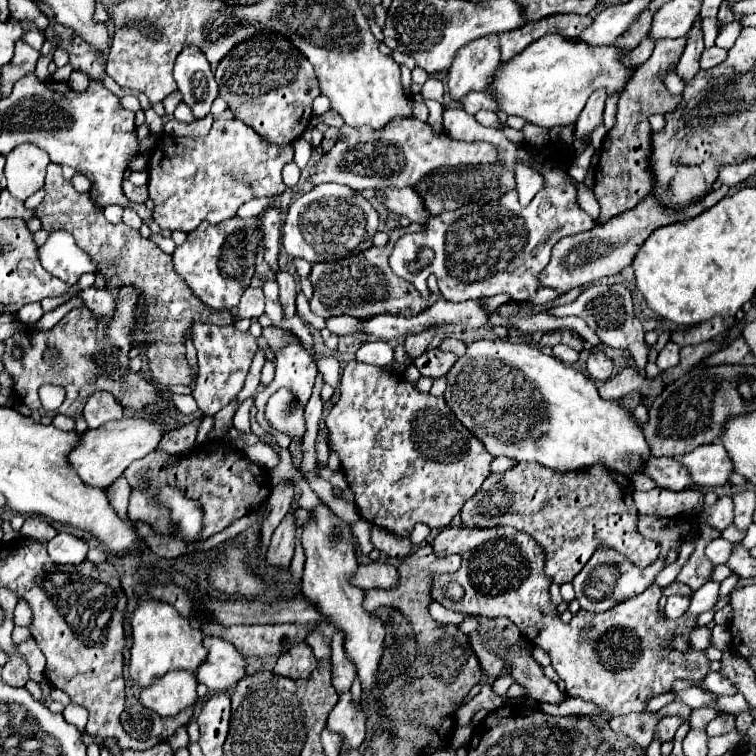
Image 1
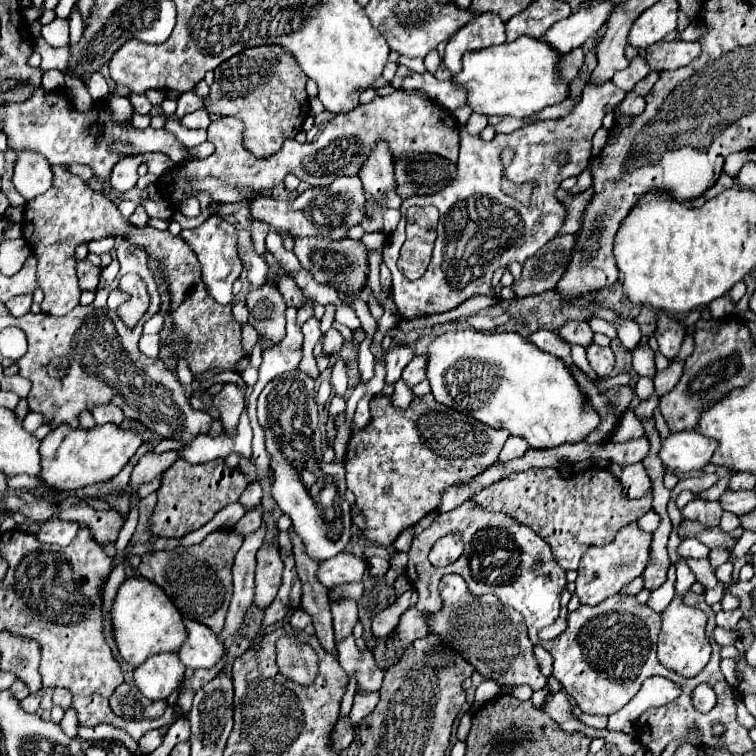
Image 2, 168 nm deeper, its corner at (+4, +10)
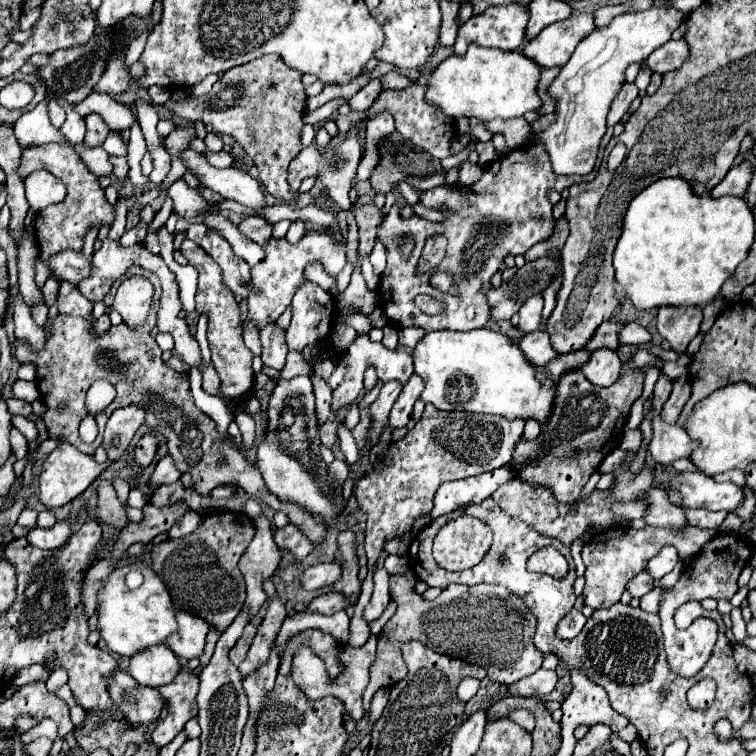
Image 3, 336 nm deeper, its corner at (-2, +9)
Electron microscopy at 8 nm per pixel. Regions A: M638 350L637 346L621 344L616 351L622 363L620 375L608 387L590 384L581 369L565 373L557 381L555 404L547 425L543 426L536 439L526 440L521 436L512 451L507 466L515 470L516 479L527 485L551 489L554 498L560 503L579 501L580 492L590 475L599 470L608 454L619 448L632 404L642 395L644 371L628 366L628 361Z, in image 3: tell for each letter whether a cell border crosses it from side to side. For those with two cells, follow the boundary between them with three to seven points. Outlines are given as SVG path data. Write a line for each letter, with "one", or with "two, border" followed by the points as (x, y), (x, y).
A: one

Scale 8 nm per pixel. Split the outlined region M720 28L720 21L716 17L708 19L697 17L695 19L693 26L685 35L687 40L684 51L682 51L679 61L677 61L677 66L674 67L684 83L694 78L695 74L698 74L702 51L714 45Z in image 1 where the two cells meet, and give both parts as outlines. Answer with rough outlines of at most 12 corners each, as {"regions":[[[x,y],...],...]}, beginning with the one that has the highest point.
{"regions":[[[701,17],[685,37],[684,51],[674,67],[684,83],[700,70],[705,49]],[[716,17],[701,19],[705,48],[714,45],[720,21]]]}

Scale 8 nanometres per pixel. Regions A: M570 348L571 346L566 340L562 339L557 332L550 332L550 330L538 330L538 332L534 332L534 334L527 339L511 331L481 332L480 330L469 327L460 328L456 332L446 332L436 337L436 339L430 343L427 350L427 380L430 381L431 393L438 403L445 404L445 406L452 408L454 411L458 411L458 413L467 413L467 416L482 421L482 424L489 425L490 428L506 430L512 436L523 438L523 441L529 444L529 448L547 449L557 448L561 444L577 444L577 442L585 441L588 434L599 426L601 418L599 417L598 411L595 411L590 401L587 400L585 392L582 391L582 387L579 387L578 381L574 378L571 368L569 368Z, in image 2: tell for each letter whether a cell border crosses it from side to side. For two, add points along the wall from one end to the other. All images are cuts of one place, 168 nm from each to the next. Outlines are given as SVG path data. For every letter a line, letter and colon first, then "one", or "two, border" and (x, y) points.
A: two, border (529, 339), (531, 343), (534, 343), (544, 351), (553, 353), (567, 362)

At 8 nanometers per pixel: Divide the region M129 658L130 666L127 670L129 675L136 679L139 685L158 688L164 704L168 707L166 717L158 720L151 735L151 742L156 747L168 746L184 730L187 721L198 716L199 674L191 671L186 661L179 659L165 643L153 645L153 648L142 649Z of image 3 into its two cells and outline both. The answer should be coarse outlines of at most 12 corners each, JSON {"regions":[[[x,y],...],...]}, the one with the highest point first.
{"regions":[[[166,645],[130,657],[127,672],[139,685],[174,680],[182,660]],[[182,661],[174,680],[158,688],[168,713],[151,742],[168,746],[198,716],[199,674]]]}

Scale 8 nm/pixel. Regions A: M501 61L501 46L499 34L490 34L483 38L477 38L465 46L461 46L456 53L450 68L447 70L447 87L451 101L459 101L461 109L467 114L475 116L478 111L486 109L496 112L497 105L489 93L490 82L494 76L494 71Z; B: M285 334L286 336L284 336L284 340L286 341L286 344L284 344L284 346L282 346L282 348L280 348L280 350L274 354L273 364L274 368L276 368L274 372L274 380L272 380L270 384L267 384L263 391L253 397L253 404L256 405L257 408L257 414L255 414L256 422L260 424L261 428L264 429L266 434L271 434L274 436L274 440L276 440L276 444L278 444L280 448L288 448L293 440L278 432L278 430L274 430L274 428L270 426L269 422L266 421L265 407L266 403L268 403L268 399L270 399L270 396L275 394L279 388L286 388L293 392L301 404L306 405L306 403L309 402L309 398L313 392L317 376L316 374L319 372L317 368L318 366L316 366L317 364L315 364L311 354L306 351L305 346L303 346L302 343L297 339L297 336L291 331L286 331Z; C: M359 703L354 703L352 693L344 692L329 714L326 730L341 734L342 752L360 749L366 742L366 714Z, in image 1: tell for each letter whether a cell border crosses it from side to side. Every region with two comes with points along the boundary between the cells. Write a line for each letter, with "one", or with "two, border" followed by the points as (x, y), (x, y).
A: two, border (488, 91), (470, 91), (459, 101)
B: one
C: one

